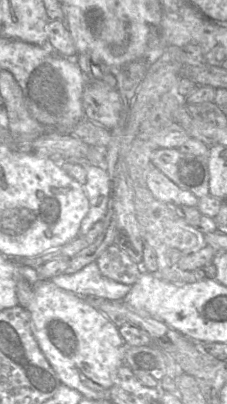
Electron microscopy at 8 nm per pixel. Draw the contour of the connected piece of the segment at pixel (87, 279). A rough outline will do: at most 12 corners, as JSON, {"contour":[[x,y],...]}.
{"contour":[[96,261],[50,279],[79,296],[122,301],[131,285],[102,275]]}

